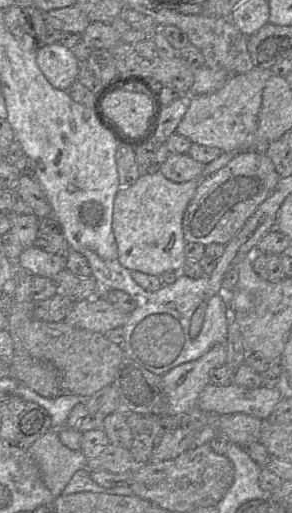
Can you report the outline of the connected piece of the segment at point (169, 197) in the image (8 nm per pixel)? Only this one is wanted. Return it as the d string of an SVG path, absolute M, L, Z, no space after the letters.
M248 151L223 152L218 158L205 165L202 177L184 183L176 183L167 179L161 172L154 174L142 173L130 187L121 187L113 207L112 229L118 248L117 260L130 271L161 276L169 271L182 271L186 261L182 221L188 203L194 196L202 180L226 166L238 153Z

